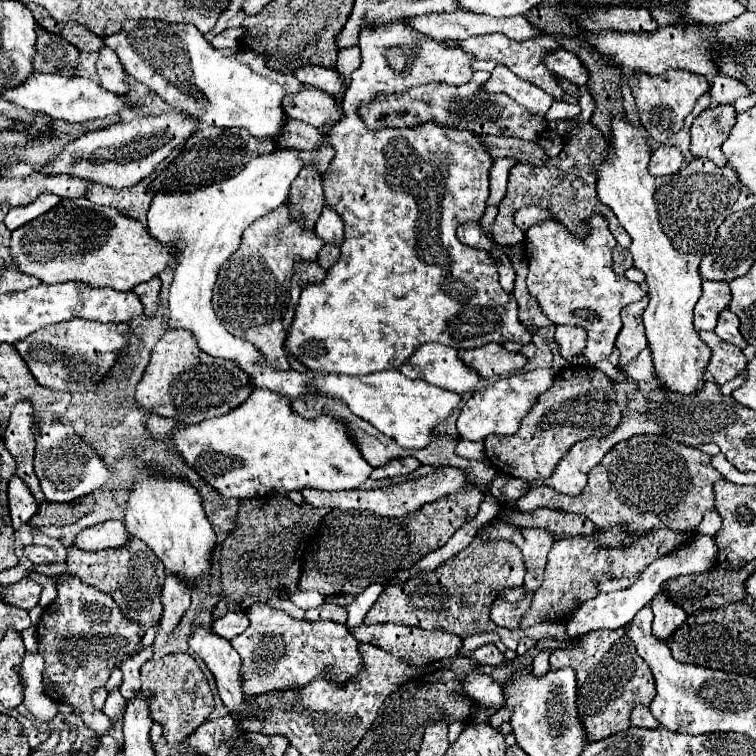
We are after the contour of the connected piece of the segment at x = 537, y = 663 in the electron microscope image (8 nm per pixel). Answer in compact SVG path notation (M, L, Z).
M542 650L542 652L538 652L538 656L534 658L534 662L532 662L532 666L534 666L534 670L538 672L538 674L544 674L550 666L548 666L548 658L550 658L550 650Z

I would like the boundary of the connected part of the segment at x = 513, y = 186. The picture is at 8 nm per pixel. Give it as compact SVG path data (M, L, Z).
M554 120L548 122L548 128L557 134L569 134L570 140L565 144L562 152L556 156L556 160L546 162L544 166L530 166L530 164L516 164L510 168L510 180L508 180L508 192L504 200L498 206L498 216L492 224L492 236L500 246L514 246L524 240L524 230L520 230L514 224L514 214L522 206L542 206L548 208L550 214L564 224L570 232L576 232L580 238L588 236L590 226L588 218L592 216L604 216L608 220L610 230L614 232L614 238L622 248L630 248L630 236L624 232L620 222L616 220L614 212L600 204L596 196L596 176L600 164L606 160L608 154L608 142L604 136L590 124L568 124L568 120Z

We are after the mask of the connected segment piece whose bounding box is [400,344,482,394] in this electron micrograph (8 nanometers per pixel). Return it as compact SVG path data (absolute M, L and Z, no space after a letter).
M424 344L416 350L416 356L412 356L402 368L400 372L408 378L420 378L420 380L428 380L428 384L458 392L458 394L466 394L476 390L478 382L482 380L478 372L470 370L458 356L458 350L452 346L444 346L444 344Z

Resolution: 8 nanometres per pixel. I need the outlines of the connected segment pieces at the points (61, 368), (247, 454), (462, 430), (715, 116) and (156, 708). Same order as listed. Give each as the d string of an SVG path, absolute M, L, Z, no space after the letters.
M74 318L68 322L52 324L36 330L28 338L20 340L14 348L28 364L32 376L40 386L58 392L90 392L112 370L120 352L128 346L128 324L100 324L92 320Z
M256 388L244 404L220 418L176 428L174 442L184 460L226 498L256 498L272 492L272 488L278 492L304 488L352 490L360 488L372 472L372 466L354 446L352 432L348 432L348 424L344 424L344 420L332 420L330 416L304 420L300 414L292 412L292 404L284 400L284 396L276 396L276 392L268 392L266 388Z
M553 368L535 369L525 374L518 373L510 378L499 379L492 386L486 386L474 393L464 404L460 418L456 422L460 438L478 442L490 434L504 434L504 436L514 434L520 426L520 420L526 416L532 402L536 400L536 396L546 392L552 386L556 376L557 373Z
M710 106L706 108L692 124L692 142L690 152L696 158L708 158L716 166L724 166L726 158L720 150L722 142L728 138L732 126L736 124L736 108L734 106Z
M168 654L162 658L152 658L140 668L142 690L152 692L150 714L154 722L160 722L164 736L170 744L180 744L190 736L214 710L214 698L206 682L204 672L190 654Z

